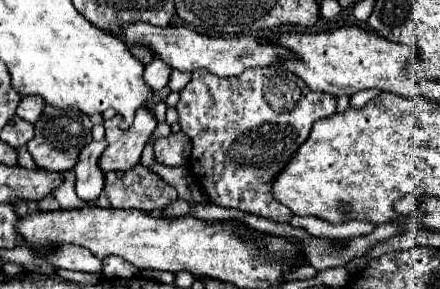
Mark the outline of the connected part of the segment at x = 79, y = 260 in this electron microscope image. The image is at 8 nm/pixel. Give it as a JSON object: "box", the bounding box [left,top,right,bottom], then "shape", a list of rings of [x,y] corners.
{"box":[35,244,103,272],"shape":[[[65,244],[65,246],[61,246],[61,250],[57,250],[53,254],[43,254],[39,250],[35,250],[35,252],[45,256],[57,268],[81,270],[81,272],[101,272],[101,266],[103,266],[99,258],[89,254],[85,248],[73,246],[73,244]]]}

